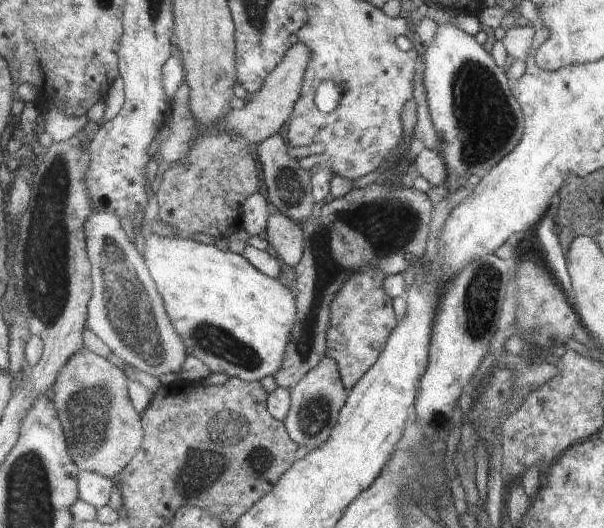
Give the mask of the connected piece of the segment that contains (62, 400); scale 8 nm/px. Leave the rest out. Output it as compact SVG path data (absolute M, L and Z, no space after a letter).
M91 350L75 355L55 385L55 404L65 425L69 448L81 471L115 479L134 461L146 443L143 415L128 398L129 375Z

